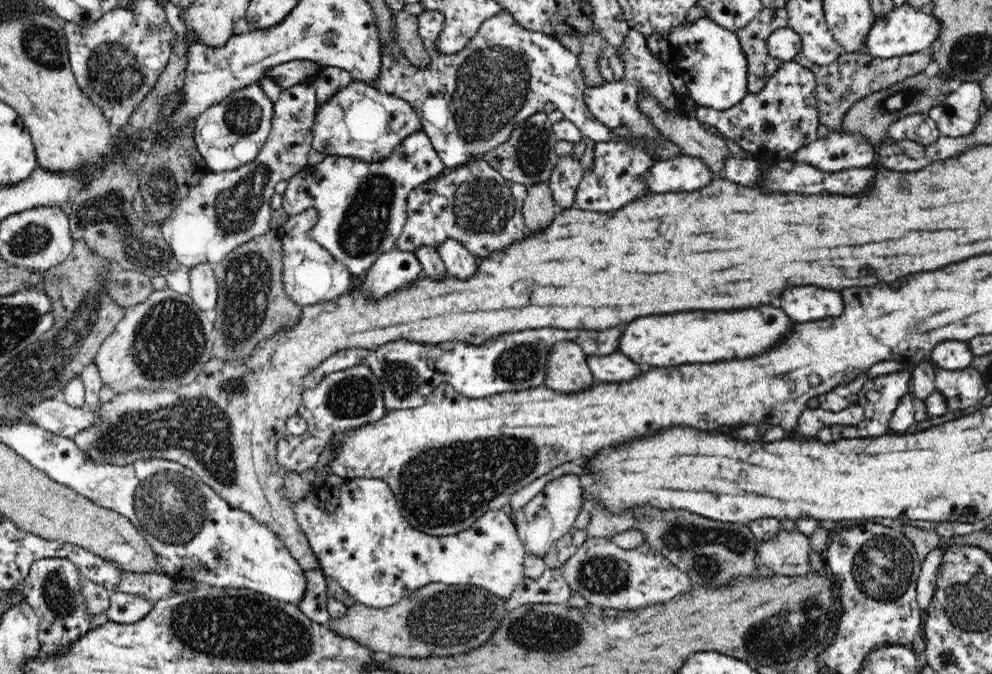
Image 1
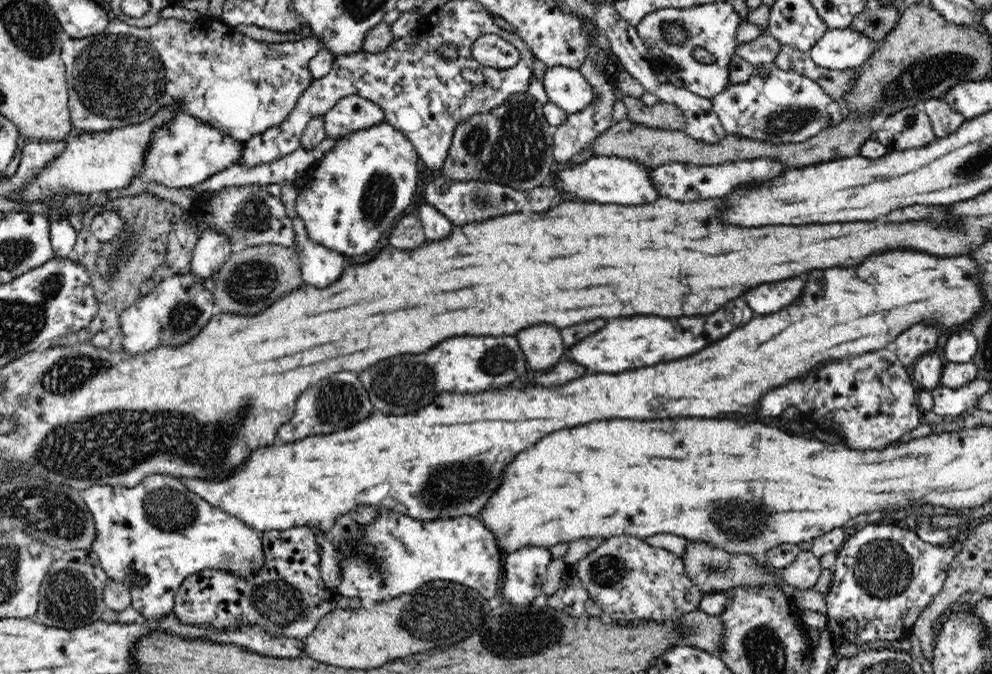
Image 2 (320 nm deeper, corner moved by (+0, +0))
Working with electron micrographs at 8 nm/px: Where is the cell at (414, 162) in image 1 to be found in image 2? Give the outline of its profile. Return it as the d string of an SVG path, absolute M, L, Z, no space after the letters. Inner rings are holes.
M382 122L370 126L368 130L356 130L343 136L336 146L319 158L310 171L313 179L310 184L299 189L295 209L305 224L308 237L312 241L338 251L346 256L362 256L378 246L382 236L406 214L417 191L418 158L410 139L389 123Z

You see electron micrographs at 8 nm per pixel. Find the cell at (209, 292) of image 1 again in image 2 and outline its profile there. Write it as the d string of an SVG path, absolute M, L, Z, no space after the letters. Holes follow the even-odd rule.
M206 227L192 250L190 272L202 279L212 278L233 252L230 246L230 239L224 233L218 233L214 227Z

